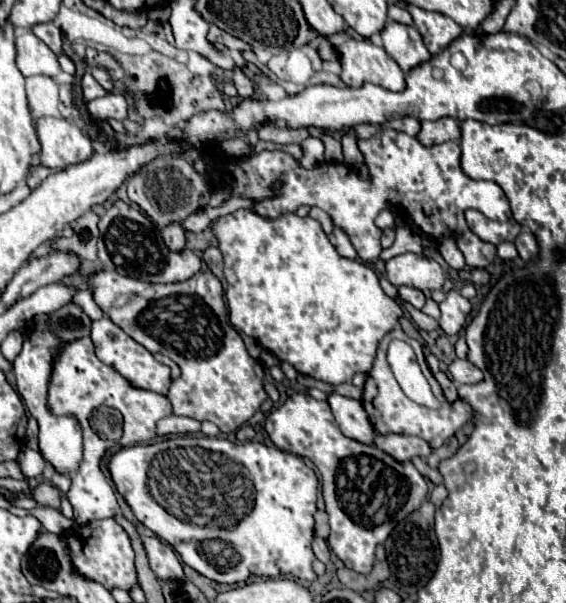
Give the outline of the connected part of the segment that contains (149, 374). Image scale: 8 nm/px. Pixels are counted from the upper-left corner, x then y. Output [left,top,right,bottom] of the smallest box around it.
[91,317,171,395]

